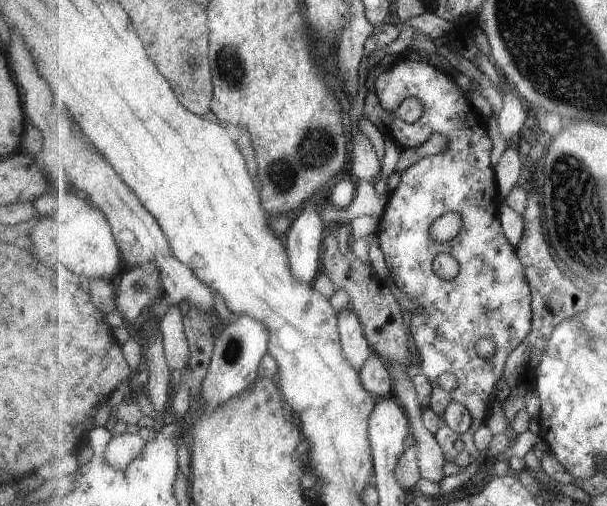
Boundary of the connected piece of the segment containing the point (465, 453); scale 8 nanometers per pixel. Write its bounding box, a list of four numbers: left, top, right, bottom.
[375,53,535,468]

